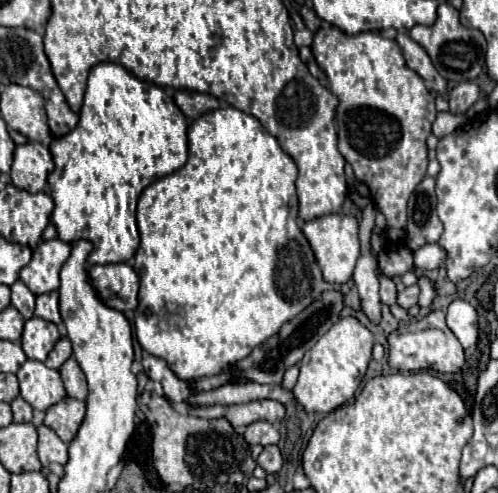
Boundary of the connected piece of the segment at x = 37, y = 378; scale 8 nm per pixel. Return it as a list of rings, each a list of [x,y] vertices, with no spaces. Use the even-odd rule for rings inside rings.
[[[27,359],[17,371],[17,379],[21,397],[37,411],[47,411],[67,397],[59,371],[45,367],[41,361]]]

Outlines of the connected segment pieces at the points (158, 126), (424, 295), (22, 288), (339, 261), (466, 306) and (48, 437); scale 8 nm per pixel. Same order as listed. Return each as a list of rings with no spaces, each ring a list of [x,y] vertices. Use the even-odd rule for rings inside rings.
[[[99,63],[89,73],[89,83],[85,91],[83,109],[79,115],[79,125],[65,137],[51,141],[51,155],[55,169],[47,183],[51,197],[55,201],[53,223],[61,241],[73,243],[77,239],[89,239],[93,243],[93,253],[89,255],[89,265],[107,265],[133,259],[139,249],[137,231],[137,201],[147,185],[153,181],[175,173],[187,161],[187,117],[179,113],[175,101],[157,85],[137,79],[131,71],[117,63]]]
[[[421,275],[417,283],[419,283],[419,287],[421,287],[419,305],[421,305],[421,307],[429,307],[429,305],[435,301],[435,297],[437,297],[437,285],[435,285],[435,281],[431,281],[431,279],[425,277],[425,275]]]
[[[17,281],[11,285],[11,305],[15,309],[19,309],[19,313],[25,319],[33,317],[35,311],[35,295],[27,289],[27,285],[23,281]]]
[[[329,213],[329,215],[317,217],[317,219],[305,221],[301,229],[303,229],[305,237],[309,239],[313,251],[315,251],[315,257],[321,265],[323,277],[329,283],[339,283],[339,285],[347,283],[347,281],[339,281],[339,279],[351,279],[353,277],[355,261],[359,257],[359,247],[361,247],[361,243],[359,243],[359,221],[353,215]]]
[[[457,299],[447,309],[447,327],[467,349],[477,343],[477,311],[471,303]]]
[[[39,425],[37,427],[37,433],[39,433],[39,461],[43,465],[51,465],[51,463],[65,465],[67,463],[67,457],[69,457],[67,443],[61,441],[57,437],[57,433],[51,431],[45,425]]]

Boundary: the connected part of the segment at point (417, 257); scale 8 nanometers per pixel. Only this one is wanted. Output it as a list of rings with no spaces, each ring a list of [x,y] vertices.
[[[437,243],[423,245],[413,255],[413,263],[419,269],[439,269],[443,261],[447,261],[447,251]]]

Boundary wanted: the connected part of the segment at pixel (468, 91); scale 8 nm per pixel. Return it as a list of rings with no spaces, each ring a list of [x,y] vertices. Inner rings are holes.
[[[463,81],[449,91],[449,107],[451,113],[465,113],[477,99],[481,91],[473,81]]]

